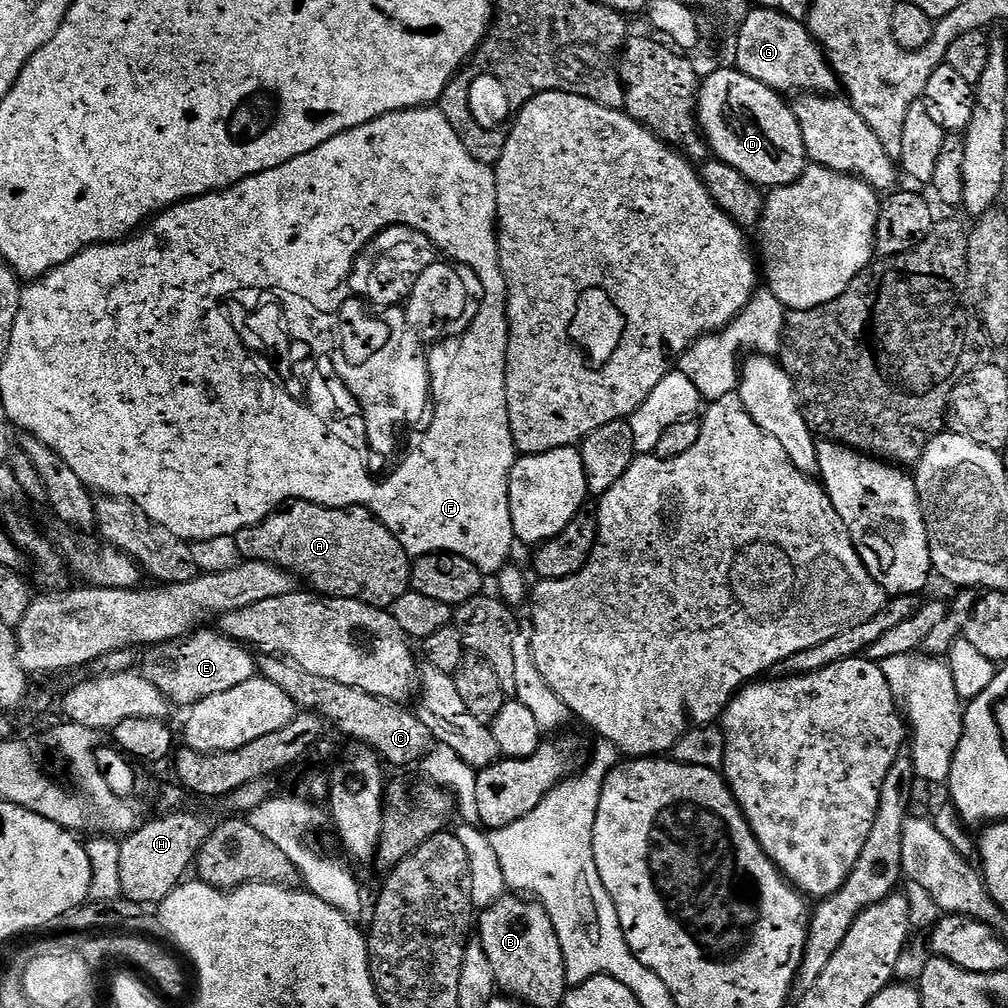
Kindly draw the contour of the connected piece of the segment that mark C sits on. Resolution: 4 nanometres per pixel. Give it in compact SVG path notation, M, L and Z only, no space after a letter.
M275 654L259 657L258 672L263 679L274 682L278 690L286 690L297 709L317 712L331 723L333 720L350 739L356 740L352 742L371 748L385 765L392 767L393 764L396 768L404 768L407 764L419 765L434 747L430 730L426 730L415 711L403 703L383 700L374 694L366 694L366 690L342 686L342 682L322 678L319 674L310 674L310 670L302 670L302 666L294 661Z

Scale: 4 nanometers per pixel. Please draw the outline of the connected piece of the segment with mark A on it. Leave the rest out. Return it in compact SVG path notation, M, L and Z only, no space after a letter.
M293 500L281 507L279 510L267 516L262 522L258 522L254 526L249 528L243 528L240 532L237 532L235 537L237 553L244 560L261 560L266 564L275 565L277 568L281 568L284 572L291 574L293 577L305 580L309 584L307 587L311 589L313 593L319 594L324 598L339 598L342 600L363 600L365 604L368 604L372 608L378 608L381 610L391 609L392 603L398 598L402 598L402 594L406 594L410 590L410 577L412 575L412 566L410 563L410 557L407 552L403 552L400 548L399 542L392 537L390 532L386 530L383 522L377 520L373 516L372 512L368 508L360 508L357 504L352 504L348 508L327 508L321 504L315 504L314 502L306 502L305 500Z

